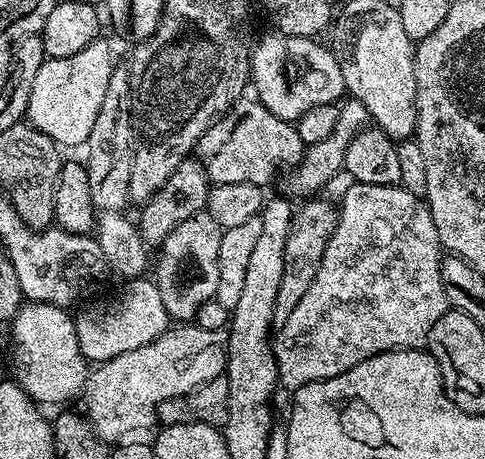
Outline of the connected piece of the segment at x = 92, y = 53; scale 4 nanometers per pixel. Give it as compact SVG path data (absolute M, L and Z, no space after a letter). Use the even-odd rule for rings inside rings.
M104 39L91 41L75 55L66 55L66 59L45 59L42 67L38 67L34 87L30 90L28 124L42 131L42 135L50 135L57 146L83 146L94 127L94 119L98 119L102 99L106 99L106 87L110 87L113 68L112 49Z

